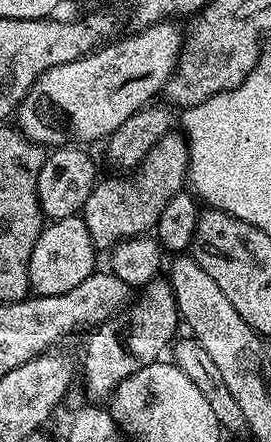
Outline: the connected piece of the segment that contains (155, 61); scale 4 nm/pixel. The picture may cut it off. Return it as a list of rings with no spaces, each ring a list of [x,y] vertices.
[[[164,19],[148,29],[139,29],[128,37],[112,40],[110,43],[100,45],[94,53],[85,55],[73,63],[61,63],[57,67],[49,67],[49,71],[42,73],[33,83],[23,102],[17,110],[17,127],[21,132],[39,145],[51,147],[60,140],[59,129],[55,126],[55,109],[63,113],[65,120],[71,124],[71,129],[77,136],[85,141],[99,141],[110,137],[129,115],[133,115],[138,109],[144,109],[156,100],[155,97],[167,88],[168,79],[175,74],[179,64],[179,52],[183,50],[185,40],[184,30],[178,29],[176,22]]]

